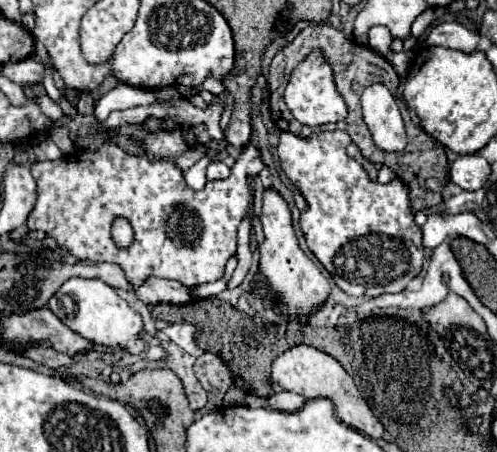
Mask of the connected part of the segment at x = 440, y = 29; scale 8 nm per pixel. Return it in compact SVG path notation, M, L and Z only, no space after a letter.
M443 21L433 25L429 35L425 37L425 45L429 47L441 45L441 47L459 49L465 53L471 53L473 49L477 49L477 43L479 43L479 33L473 33L455 21Z

